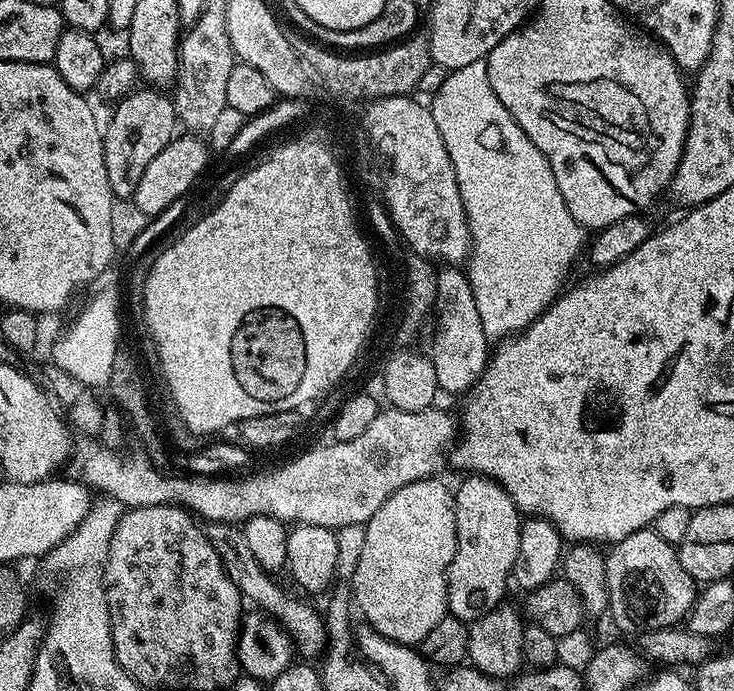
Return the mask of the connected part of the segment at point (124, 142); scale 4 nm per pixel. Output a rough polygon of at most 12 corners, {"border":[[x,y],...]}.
{"border":[[140,86],[103,125],[113,197],[130,198],[178,132],[171,95]]}

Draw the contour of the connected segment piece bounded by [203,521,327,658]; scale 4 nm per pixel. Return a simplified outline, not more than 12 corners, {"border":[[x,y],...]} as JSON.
{"border":[[241,527],[203,529],[245,601],[279,620],[301,657],[327,646],[323,615],[258,565]]}

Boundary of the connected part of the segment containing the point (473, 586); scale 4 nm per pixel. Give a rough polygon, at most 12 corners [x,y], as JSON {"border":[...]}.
{"border":[[497,480],[455,485],[448,611],[471,622],[510,586],[522,513]]}

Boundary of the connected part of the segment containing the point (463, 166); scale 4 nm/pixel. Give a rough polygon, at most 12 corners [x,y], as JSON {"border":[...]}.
{"border":[[490,84],[430,102],[489,341],[561,295],[586,229]]}

